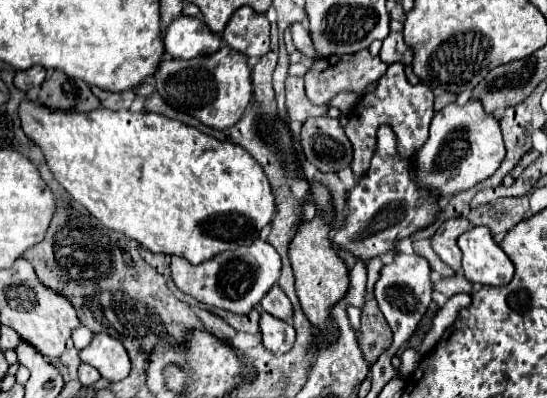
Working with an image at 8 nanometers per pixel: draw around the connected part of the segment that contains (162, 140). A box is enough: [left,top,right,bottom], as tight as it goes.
[20,101,276,265]

